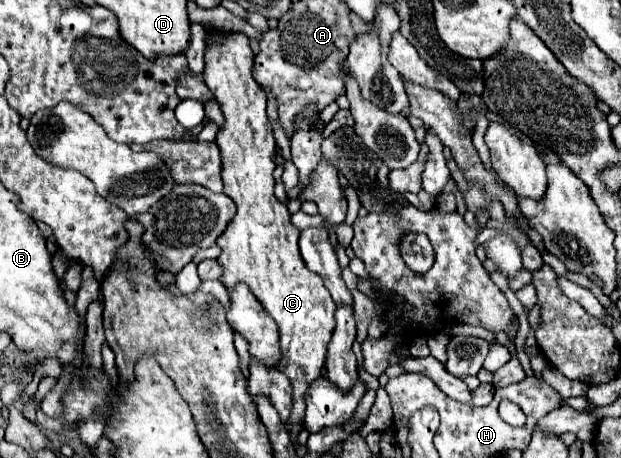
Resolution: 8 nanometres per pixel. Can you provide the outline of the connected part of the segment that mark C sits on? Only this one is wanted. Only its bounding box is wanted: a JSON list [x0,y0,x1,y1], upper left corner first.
[204,26,336,438]

